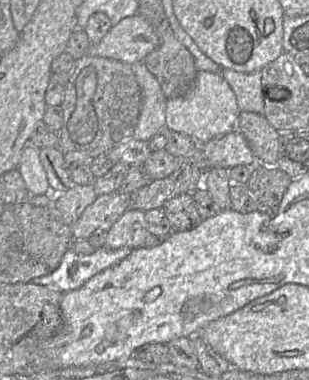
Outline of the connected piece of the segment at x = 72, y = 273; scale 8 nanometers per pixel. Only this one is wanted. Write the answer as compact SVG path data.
M104 246L90 255L78 255L68 249L52 273L29 282L66 293L80 288L94 275L118 264L131 251L127 247L110 250Z

